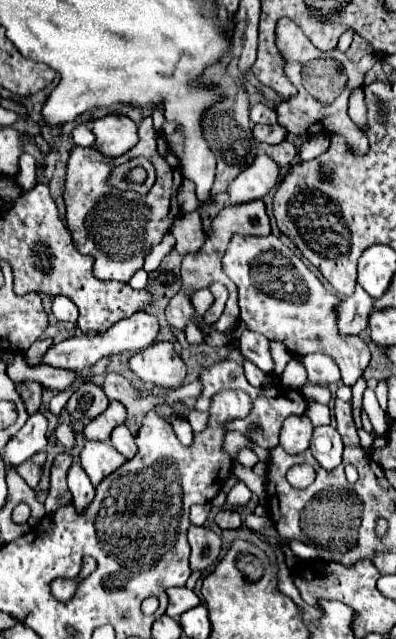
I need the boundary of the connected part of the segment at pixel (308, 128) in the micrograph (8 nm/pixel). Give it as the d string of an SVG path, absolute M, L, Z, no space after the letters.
M281 19L277 23L277 47L285 57L285 73L289 81L297 87L297 95L283 101L277 107L277 121L287 127L289 133L311 137L317 133L341 135L345 137L347 147L355 155L365 155L369 149L367 135L349 119L347 101L351 91L363 83L363 75L377 63L375 55L365 55L359 63L353 63L339 49L319 51L307 35L289 19Z

